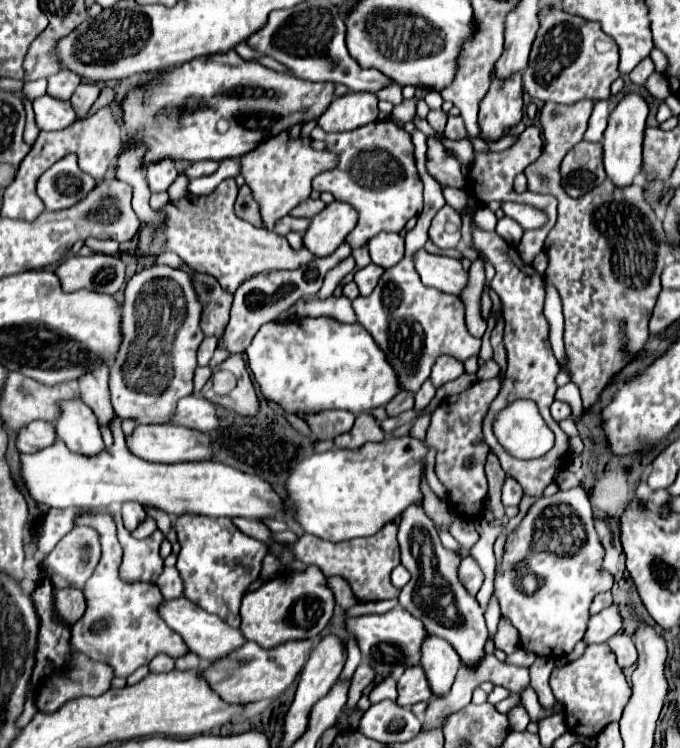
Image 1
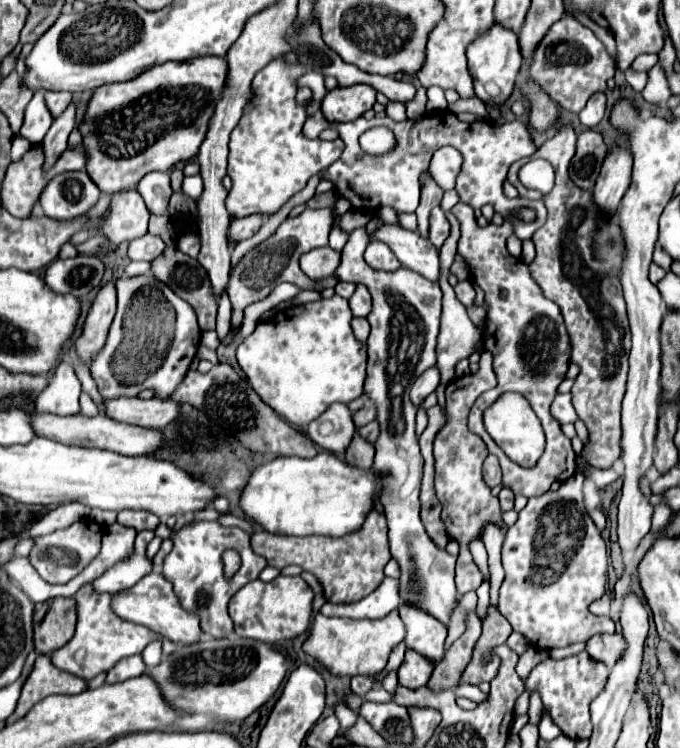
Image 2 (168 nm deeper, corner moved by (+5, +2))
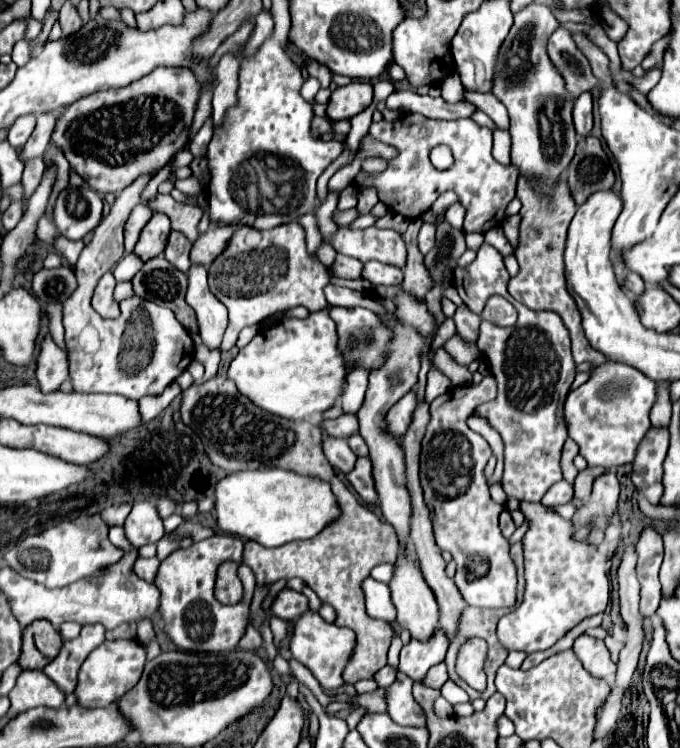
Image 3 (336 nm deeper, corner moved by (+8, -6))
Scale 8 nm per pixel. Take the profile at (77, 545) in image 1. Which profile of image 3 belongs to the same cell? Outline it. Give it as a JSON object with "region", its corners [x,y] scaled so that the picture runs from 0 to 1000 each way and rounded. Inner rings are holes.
{"region":[[[137,687],[90,698],[60,714],[28,722],[25,730],[7,741],[7,751],[34,773],[51,775],[66,786],[93,786],[110,775],[134,770],[151,759],[151,754],[169,754],[169,749],[178,749],[178,743],[181,735],[160,725],[157,703],[149,698],[146,687]]]}

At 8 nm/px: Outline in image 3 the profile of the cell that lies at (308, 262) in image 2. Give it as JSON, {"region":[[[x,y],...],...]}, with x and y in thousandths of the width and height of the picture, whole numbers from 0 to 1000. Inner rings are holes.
{"region":[[[496,340],[490,356],[487,356],[487,366],[493,372],[510,372],[510,374],[519,374],[519,372],[531,372],[531,358],[534,353],[516,342],[504,342],[504,340]]]}

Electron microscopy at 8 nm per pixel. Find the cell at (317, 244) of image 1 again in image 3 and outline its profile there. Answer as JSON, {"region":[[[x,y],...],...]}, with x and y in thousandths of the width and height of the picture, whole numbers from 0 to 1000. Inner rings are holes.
{"region":[[[437,297],[413,299],[399,307],[378,307],[354,302],[346,307],[343,324],[307,358],[310,390],[334,409],[337,436],[325,468],[334,471],[349,460],[349,449],[357,439],[387,430],[410,414],[449,409],[457,417],[481,412],[475,385],[487,380],[484,358],[472,353],[451,334],[449,305]]]}

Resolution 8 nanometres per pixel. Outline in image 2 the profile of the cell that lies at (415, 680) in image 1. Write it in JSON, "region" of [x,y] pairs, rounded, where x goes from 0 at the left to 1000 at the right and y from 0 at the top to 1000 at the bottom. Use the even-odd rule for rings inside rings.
{"region":[[[600,866],[594,885],[585,893],[585,909],[597,920],[618,920],[632,909],[632,901],[638,893],[641,888],[635,882],[626,882],[626,877]]]}

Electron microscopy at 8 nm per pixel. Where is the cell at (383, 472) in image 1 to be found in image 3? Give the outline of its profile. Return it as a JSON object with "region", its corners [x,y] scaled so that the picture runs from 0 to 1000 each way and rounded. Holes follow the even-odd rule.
{"region":[[[416,626],[357,628],[337,634],[316,652],[316,687],[328,711],[375,722],[387,730],[413,730],[428,722],[463,719],[481,701],[501,690],[487,647]]]}

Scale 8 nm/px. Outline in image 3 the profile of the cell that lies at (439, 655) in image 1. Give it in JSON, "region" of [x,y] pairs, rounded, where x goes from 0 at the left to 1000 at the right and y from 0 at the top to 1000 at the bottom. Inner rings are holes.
{"region":[[[599,735],[590,741],[584,759],[581,759],[581,770],[572,778],[572,786],[575,786],[578,807],[584,813],[584,832],[590,834],[590,840],[601,842],[604,853],[610,856],[631,856],[646,840],[646,810],[640,807],[640,797],[616,765],[607,735]]]}

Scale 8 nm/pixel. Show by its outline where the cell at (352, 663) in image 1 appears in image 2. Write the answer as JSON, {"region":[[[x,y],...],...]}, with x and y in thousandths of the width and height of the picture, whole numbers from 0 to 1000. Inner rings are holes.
{"region":[[[501,939],[493,941],[491,955],[497,957],[497,963],[500,963],[500,979],[503,979],[503,976],[515,976],[518,968],[524,965],[521,952],[515,952]]]}

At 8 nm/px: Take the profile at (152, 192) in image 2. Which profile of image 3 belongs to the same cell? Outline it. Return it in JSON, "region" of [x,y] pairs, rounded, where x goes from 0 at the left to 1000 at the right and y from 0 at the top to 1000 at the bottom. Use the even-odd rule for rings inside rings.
{"region":[[[222,281],[222,294],[207,307],[204,324],[199,329],[199,340],[204,340],[210,348],[219,348],[219,345],[237,340],[246,326],[249,310],[251,310],[251,299],[249,299],[246,289],[240,283]]]}

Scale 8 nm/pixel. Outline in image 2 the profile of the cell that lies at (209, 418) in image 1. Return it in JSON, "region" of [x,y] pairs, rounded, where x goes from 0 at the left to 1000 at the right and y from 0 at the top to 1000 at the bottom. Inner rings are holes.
{"region":[[[176,529],[153,535],[153,556],[162,556],[182,567],[212,572],[241,572],[262,559],[265,543],[256,535],[212,535],[203,529]]]}

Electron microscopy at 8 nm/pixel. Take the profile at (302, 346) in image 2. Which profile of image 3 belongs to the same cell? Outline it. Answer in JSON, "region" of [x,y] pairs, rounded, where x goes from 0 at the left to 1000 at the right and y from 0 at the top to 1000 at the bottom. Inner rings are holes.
{"region":[[[481,412],[454,417],[451,425],[419,425],[404,430],[351,468],[334,503],[349,513],[357,529],[399,553],[425,561],[449,561],[460,553],[472,553],[493,543],[510,513],[496,433]]]}

